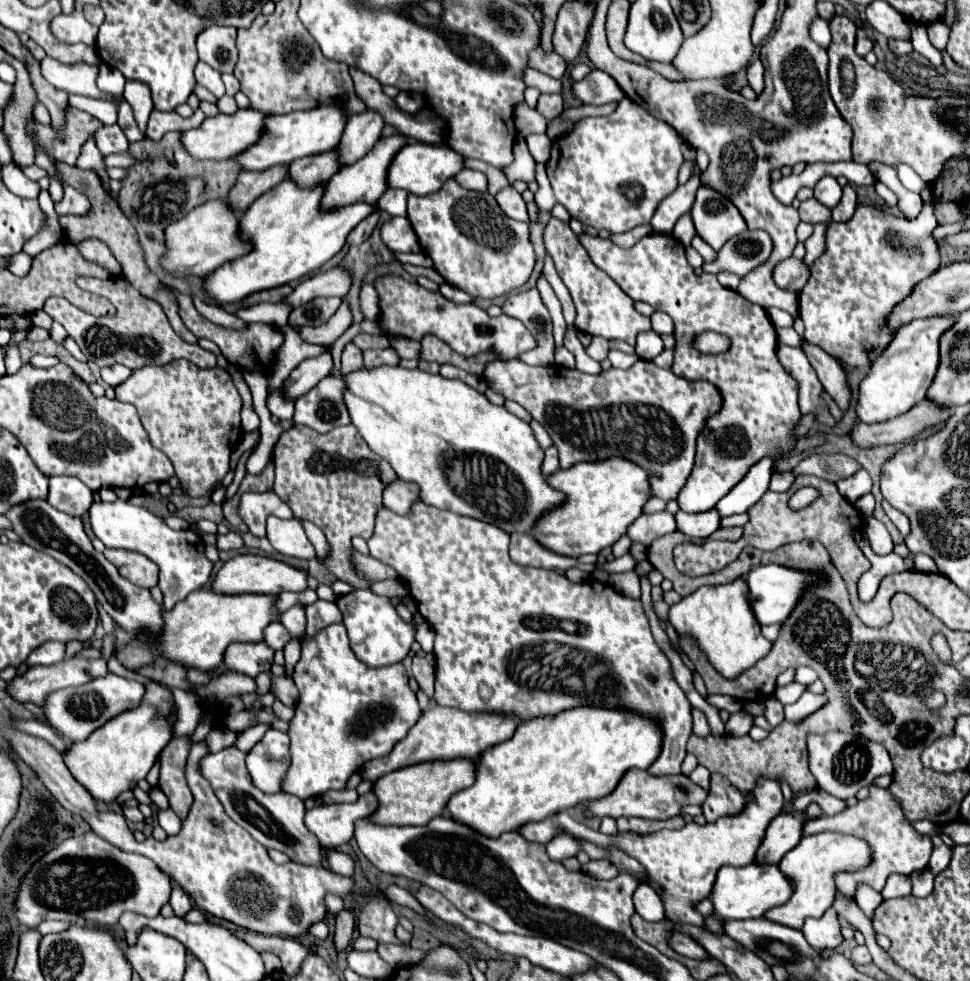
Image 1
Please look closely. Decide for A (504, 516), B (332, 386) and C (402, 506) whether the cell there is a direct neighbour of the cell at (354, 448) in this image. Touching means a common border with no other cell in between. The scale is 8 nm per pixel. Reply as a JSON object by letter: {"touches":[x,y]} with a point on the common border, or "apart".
{"A":{"touches":[373,451]},"B":{"touches":[320,432]},"C":{"touches":[385,488]}}

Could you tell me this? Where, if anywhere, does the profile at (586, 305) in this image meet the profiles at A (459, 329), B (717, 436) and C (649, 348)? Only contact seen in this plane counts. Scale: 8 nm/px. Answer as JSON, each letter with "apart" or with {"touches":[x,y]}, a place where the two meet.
{"A":"apart","B":{"touches":[604,270]},"C":{"touches":[639,333]}}

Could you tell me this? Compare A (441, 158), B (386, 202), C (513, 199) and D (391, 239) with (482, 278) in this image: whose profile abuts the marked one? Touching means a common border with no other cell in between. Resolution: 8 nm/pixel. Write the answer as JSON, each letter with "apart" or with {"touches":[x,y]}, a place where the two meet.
{"A":{"touches":[433,193]},"B":{"touches":[406,205]},"C":{"touches":[507,214]},"D":{"touches":[415,232]}}

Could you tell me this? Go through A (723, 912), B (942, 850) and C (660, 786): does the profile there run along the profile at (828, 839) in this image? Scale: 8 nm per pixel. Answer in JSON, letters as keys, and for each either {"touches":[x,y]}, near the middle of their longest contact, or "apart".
{"A":{"touches":[791,893]},"B":"apart","C":"apart"}

